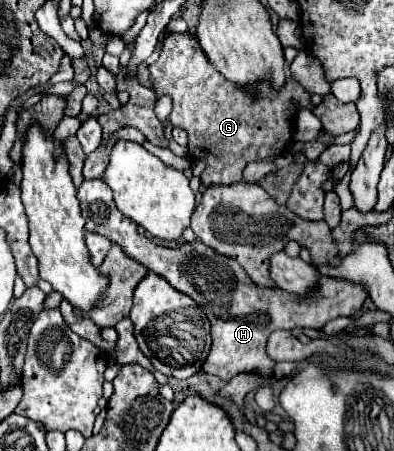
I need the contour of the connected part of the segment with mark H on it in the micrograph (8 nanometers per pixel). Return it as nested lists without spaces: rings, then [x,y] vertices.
[[[102,179],[84,181],[78,189],[78,201],[82,207],[82,215],[86,217],[86,231],[104,235],[106,239],[122,247],[128,257],[138,259],[140,265],[164,277],[172,287],[190,295],[204,309],[212,325],[214,341],[202,369],[208,375],[220,377],[222,381],[230,381],[234,375],[246,371],[258,371],[264,377],[270,377],[274,371],[274,361],[270,361],[266,355],[266,341],[270,333],[294,327],[322,329],[330,319],[356,315],[368,299],[368,291],[364,291],[364,287],[322,273],[316,287],[306,297],[282,291],[278,287],[262,289],[252,283],[252,279],[234,259],[228,259],[226,255],[216,255],[216,251],[212,251],[198,239],[192,243],[184,243],[176,249],[154,245],[146,237],[138,235],[138,225],[132,219],[116,211],[116,205],[112,201],[112,189],[108,189]]]

